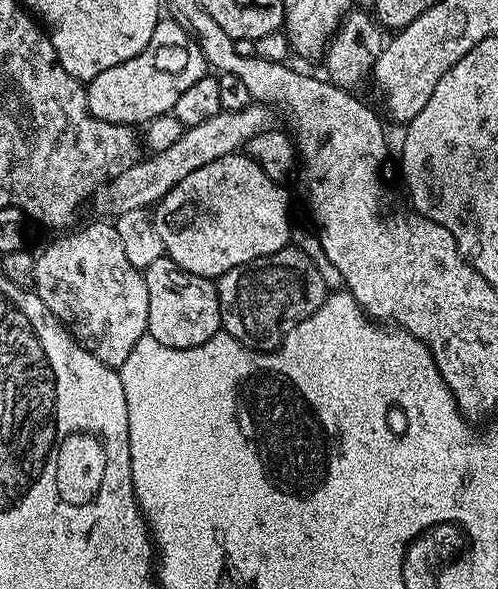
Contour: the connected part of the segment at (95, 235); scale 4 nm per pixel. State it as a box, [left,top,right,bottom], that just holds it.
[33,223,149,370]

